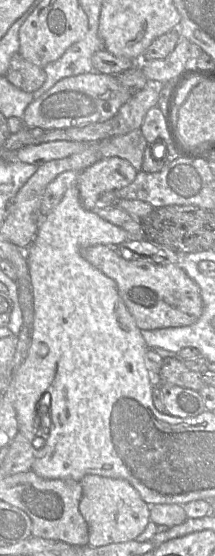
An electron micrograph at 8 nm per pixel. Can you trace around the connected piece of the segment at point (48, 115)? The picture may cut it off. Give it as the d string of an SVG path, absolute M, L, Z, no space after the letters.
M92 71L59 80L45 94L27 106L23 121L27 128L44 130L67 129L105 122L114 118L120 107L132 96L119 84L115 75Z

